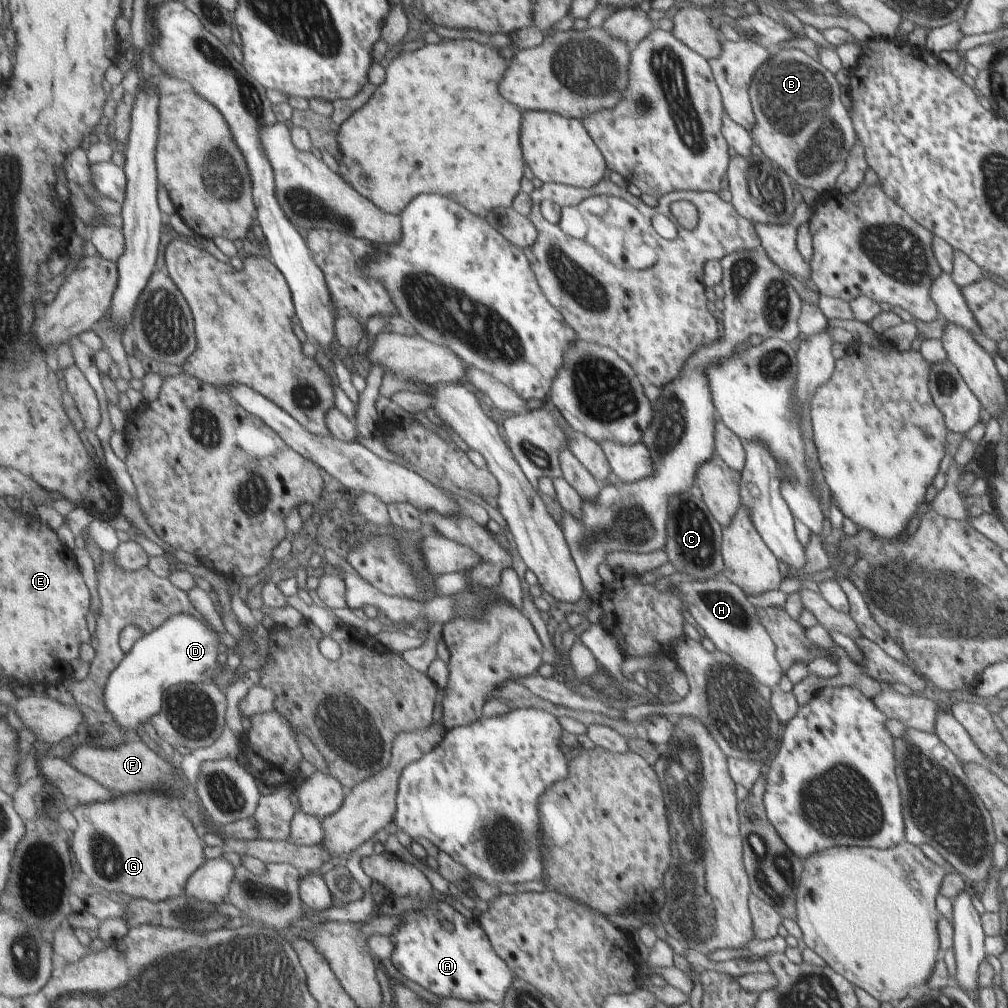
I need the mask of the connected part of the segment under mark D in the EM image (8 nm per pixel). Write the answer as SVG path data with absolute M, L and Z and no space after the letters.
M179 612L167 618L153 633L141 638L114 671L105 690L105 706L115 722L121 728L135 731L161 712L165 694L173 686L210 682L217 677L217 646L221 644L218 640L221 633L207 616Z

